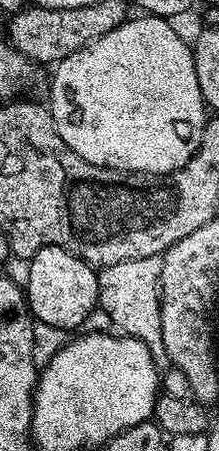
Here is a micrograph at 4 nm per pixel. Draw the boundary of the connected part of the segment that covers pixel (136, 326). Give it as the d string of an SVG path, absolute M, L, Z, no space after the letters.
M152 258L137 259L136 261L120 261L116 265L112 265L111 267L104 267L98 271L98 307L100 308L100 311L103 311L103 313L106 314L107 317L110 318L116 326L118 326L115 328L117 328L117 330L121 332L121 334L131 335L132 337L136 337L140 341L144 341L144 345L148 345L148 349L152 353L154 364L160 369L165 368L168 363L168 360L166 358L166 350L164 349L164 341L162 340L162 308L160 306L160 292L158 289L158 274L160 273L161 268L161 262L159 262L157 258Z

